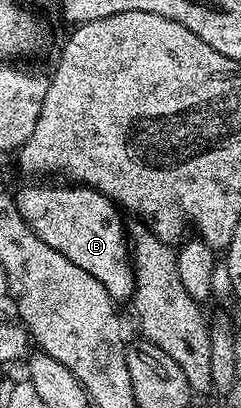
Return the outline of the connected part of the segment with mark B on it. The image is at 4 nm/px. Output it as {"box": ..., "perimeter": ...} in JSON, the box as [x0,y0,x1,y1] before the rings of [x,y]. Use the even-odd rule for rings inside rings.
{"box":[16,184,134,301],"perimeter":[[[53,184],[50,188],[25,188],[16,193],[19,214],[47,246],[99,278],[113,301],[128,301],[133,295],[134,278],[127,228],[124,223],[121,225],[122,213],[112,200],[94,188],[61,184]]]}

